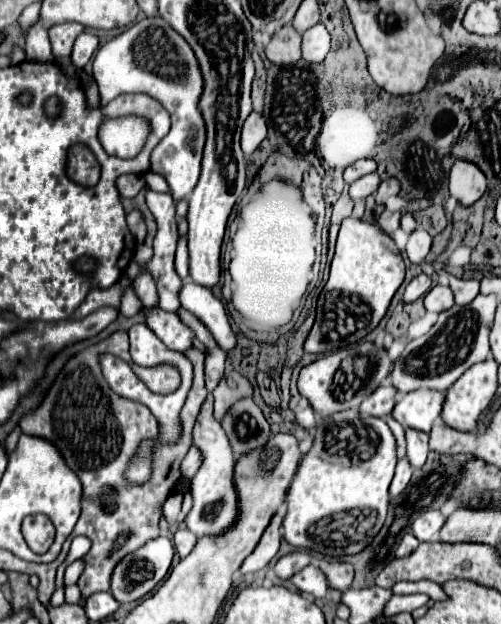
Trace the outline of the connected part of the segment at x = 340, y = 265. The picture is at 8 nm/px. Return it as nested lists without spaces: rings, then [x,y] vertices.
[[[354,217],[344,219],[330,265],[330,277],[318,297],[316,319],[304,341],[304,353],[330,353],[360,343],[380,323],[402,281],[404,261],[392,237],[374,223]]]

